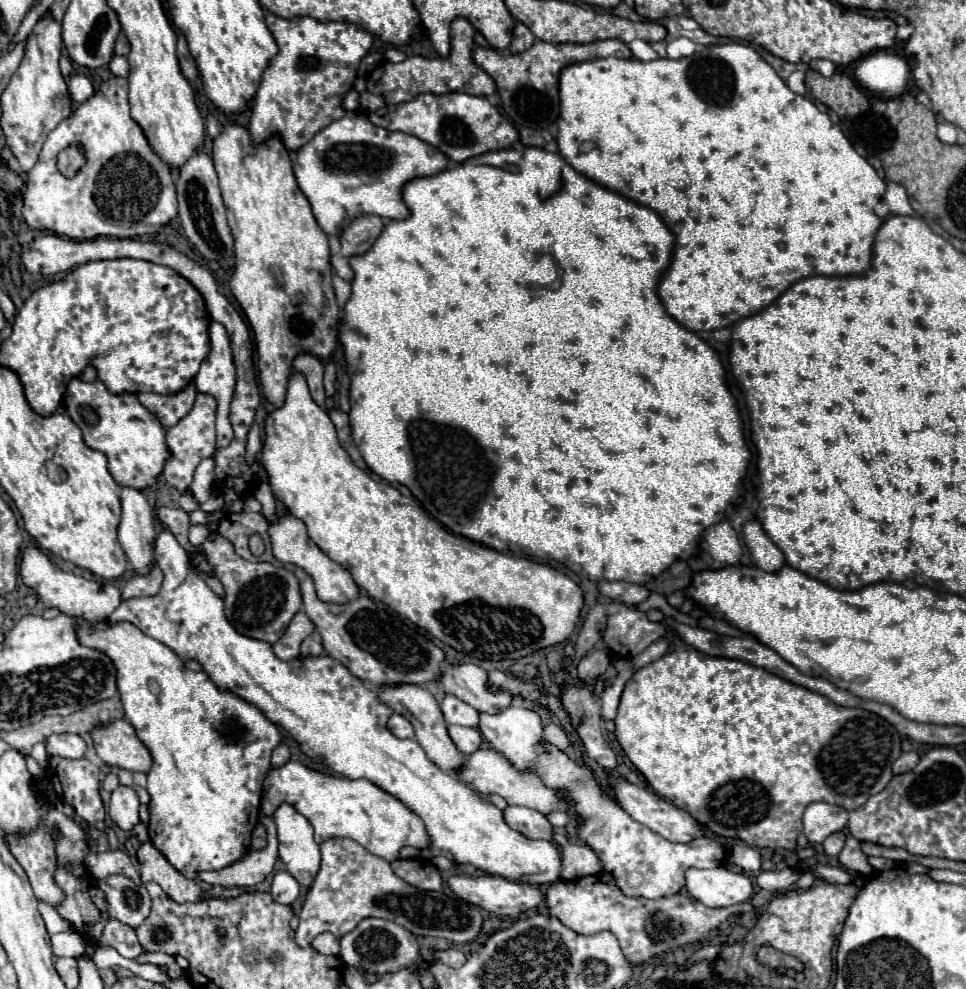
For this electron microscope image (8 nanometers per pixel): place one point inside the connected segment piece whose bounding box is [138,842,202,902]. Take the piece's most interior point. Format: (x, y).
(154, 867)

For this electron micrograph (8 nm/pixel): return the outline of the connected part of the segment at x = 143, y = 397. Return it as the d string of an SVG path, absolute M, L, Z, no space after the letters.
M188 384L182 392L172 396L160 396L160 394L138 394L138 400L162 422L164 428L174 426L180 418L184 418L196 400L196 388L194 384Z

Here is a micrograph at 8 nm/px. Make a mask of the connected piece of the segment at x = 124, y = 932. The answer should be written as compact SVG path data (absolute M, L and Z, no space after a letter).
M108 920L100 944L116 948L124 958L138 958L140 954L146 952L138 942L136 932L130 926L124 926L122 922L116 920Z

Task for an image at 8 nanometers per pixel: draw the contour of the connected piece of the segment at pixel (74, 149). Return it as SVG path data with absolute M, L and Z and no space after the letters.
M72 144L58 154L58 170L66 178L74 178L84 164L86 164L86 156L80 144Z

